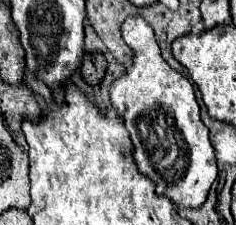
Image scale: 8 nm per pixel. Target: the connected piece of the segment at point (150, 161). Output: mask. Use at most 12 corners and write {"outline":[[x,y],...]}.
{"outline":[[143,17],[111,103],[139,171],[177,207],[207,201],[215,149],[189,79]]}

